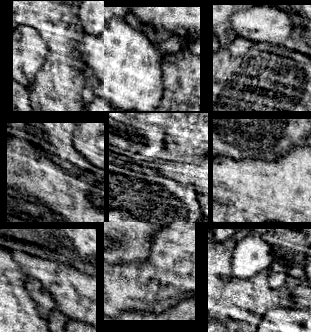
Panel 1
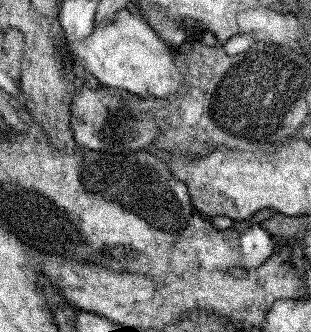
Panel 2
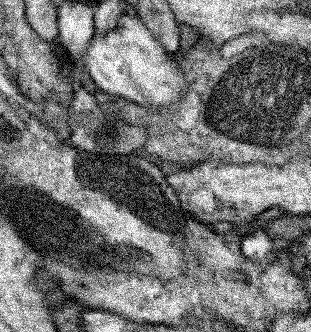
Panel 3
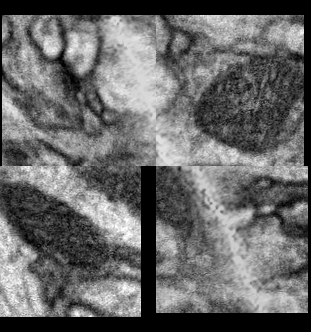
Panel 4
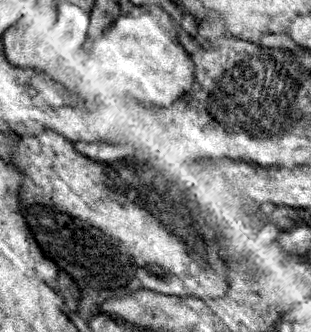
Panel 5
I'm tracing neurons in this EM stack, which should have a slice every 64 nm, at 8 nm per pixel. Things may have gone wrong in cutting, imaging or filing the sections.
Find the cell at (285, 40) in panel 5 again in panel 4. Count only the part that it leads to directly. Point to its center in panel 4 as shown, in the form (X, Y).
(257, 47)

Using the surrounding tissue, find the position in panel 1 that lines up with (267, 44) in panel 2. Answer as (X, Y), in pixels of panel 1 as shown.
(271, 44)

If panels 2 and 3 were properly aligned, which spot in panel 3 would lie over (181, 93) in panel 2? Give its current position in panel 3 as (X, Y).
(176, 99)

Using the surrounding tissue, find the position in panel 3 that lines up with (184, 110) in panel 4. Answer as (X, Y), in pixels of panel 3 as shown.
(194, 107)

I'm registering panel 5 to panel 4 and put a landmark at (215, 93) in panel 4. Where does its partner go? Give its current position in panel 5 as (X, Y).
(223, 80)

